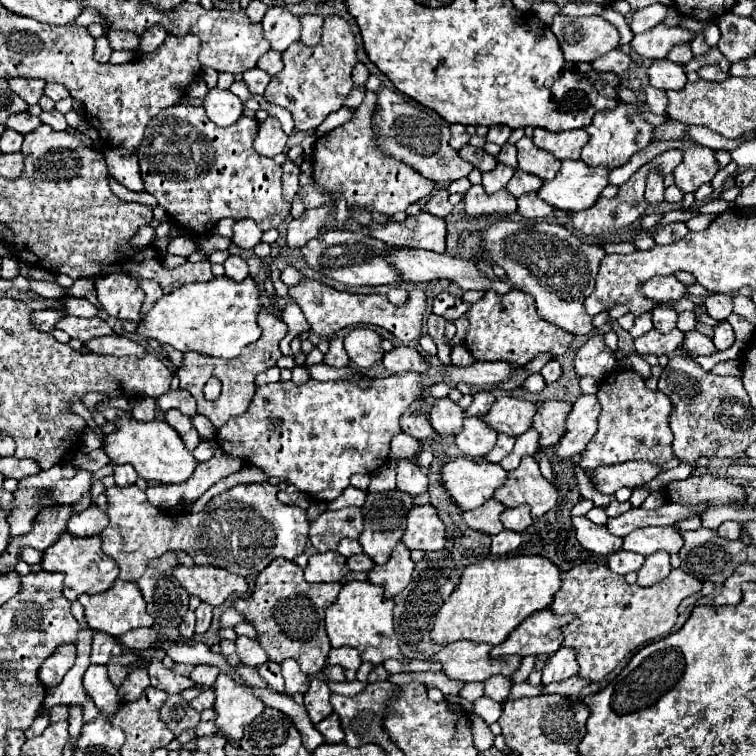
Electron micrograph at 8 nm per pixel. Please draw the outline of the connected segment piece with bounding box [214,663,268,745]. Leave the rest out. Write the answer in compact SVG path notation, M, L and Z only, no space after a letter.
M240 665L244 667L244 685L236 683L228 673L220 673L216 683L214 683L214 691L216 691L216 713L218 713L218 719L214 721L216 727L218 727L218 733L224 735L224 737L230 737L230 743L232 745L240 745L240 739L242 739L242 733L244 733L244 727L248 727L248 723L252 723L262 711L264 711L264 703L254 695L254 689L256 687L268 687L268 683L260 677L258 673L258 667L250 667L250 665Z

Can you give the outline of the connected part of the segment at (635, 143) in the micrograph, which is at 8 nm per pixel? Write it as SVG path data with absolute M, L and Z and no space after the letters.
M620 101L616 109L606 109L604 113L596 113L594 121L586 127L586 131L590 135L590 141L584 145L580 159L590 167L608 165L610 169L624 165L636 151L644 149L654 137L654 125L650 125L640 117L638 105L624 101Z

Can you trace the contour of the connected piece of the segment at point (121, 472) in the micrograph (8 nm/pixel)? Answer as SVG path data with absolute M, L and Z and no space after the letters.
M118 465L114 469L114 479L116 479L118 487L128 487L128 485L136 483L138 475L136 475L136 471L134 471L132 465Z

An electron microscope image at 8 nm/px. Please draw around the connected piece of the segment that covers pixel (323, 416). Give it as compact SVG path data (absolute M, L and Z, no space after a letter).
M408 371L408 373L396 373L396 375L390 375L386 379L372 379L370 387L360 387L356 385L352 379L346 379L346 381L306 381L302 385L296 385L292 381L288 383L268 383L268 385L262 385L256 389L254 397L252 397L252 403L248 405L248 409L240 415L240 417L232 417L226 421L226 425L222 425L216 433L216 439L220 441L220 447L224 453L232 455L232 457L238 457L242 459L244 463L250 463L254 467L260 467L268 477L278 477L278 479L288 479L292 485L296 485L300 491L304 491L308 497L312 497L314 501L324 501L324 503L330 503L334 501L348 485L350 485L350 477L354 473L360 473L360 475L372 475L382 463L386 463L388 459L388 451L390 451L390 439L402 431L400 427L400 417L404 415L404 411L412 405L412 401L420 399L420 393L422 393L422 379L420 379L420 373L414 373L414 371Z

